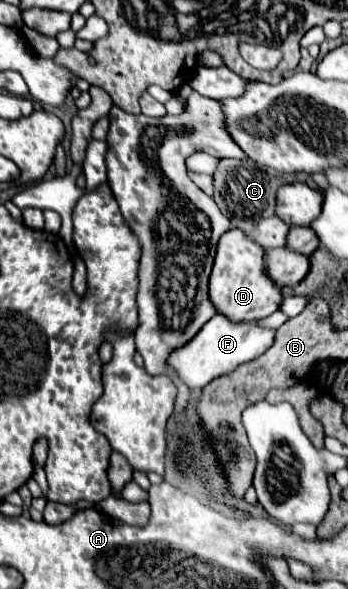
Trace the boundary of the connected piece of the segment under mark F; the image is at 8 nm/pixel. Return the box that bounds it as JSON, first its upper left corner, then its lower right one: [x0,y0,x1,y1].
[167,313,275,393]

